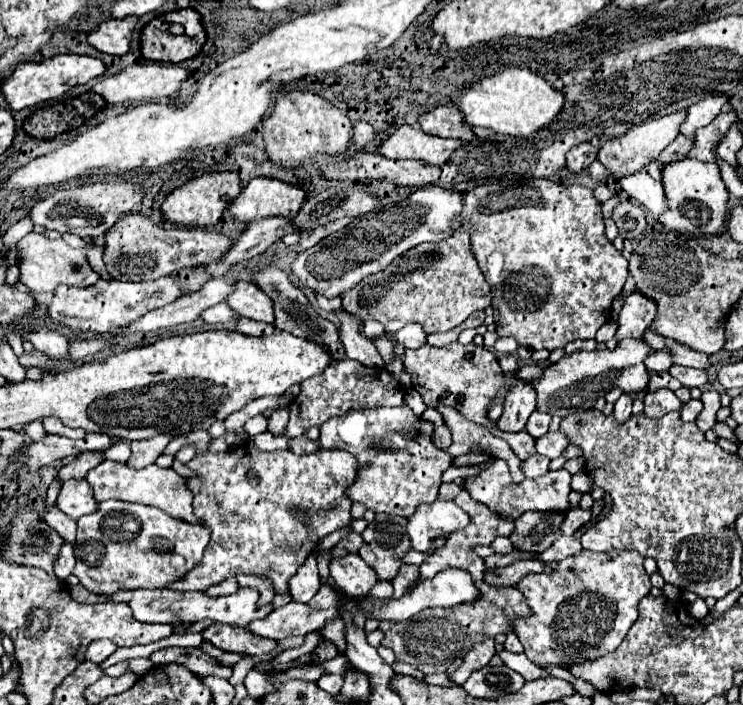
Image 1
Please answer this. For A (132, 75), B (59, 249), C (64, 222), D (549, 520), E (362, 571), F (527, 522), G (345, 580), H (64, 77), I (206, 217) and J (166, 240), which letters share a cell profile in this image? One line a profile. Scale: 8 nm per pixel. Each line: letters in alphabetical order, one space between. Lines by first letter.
A
B
C
D F
E G
H
I
J

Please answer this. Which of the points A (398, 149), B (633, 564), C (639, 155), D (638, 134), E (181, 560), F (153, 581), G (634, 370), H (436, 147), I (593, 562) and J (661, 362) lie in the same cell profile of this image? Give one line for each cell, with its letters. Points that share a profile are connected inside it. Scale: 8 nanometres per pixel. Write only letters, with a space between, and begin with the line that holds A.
A H
B I
C D
E F
G
J

